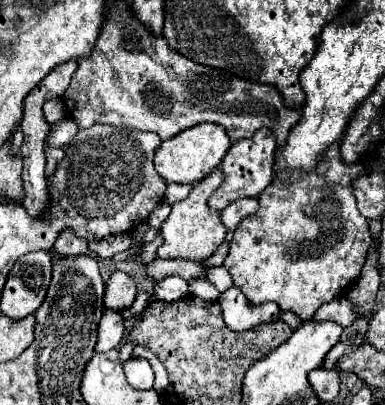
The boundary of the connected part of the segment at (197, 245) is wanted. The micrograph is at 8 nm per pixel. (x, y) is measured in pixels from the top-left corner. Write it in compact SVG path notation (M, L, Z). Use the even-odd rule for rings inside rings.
M216 169L212 171L212 175L206 175L200 183L194 183L190 195L184 201L172 205L172 213L160 227L160 233L164 239L164 243L156 251L160 259L186 259L186 261L200 263L208 259L216 251L216 247L224 241L226 227L220 221L220 213L208 207L208 197L218 189L222 181L224 181L224 175L222 171Z

